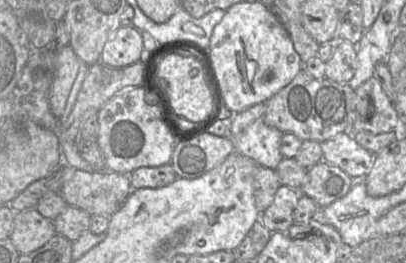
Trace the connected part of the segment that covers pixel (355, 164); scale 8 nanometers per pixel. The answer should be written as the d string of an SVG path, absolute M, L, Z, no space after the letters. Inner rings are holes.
M351 132L340 133L320 143L323 161L342 169L354 182L364 180L372 167L374 154L359 145Z

